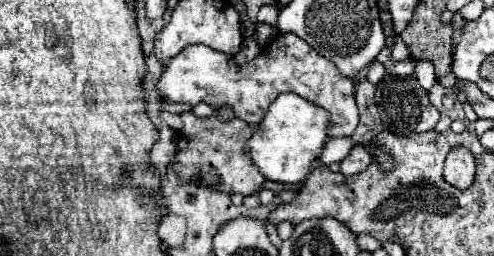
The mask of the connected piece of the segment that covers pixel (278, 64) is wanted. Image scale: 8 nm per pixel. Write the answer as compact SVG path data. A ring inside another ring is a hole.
M277 33L263 53L243 67L235 65L231 57L205 45L187 45L163 67L155 89L169 101L189 105L205 101L215 107L231 105L235 115L249 125L259 125L263 121L269 105L279 93L297 93L331 111L331 137L351 137L359 123L353 81L343 77L335 65L331 65L331 61L315 53L315 49L311 49L301 37L289 33Z

